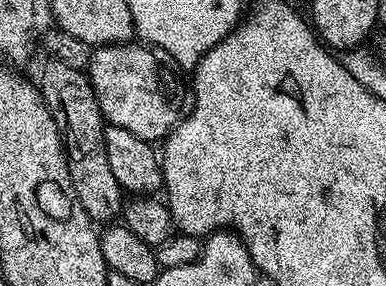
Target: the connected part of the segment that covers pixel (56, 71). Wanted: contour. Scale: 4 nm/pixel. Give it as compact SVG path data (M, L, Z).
M50 58L48 62L49 64L41 71L39 90L43 101L49 107L49 112L53 114L55 125L61 131L61 143L65 147L75 197L81 202L94 224L108 224L116 220L113 219L116 215L118 218L122 214L123 192L119 181L115 181L115 173L111 173L111 164L107 162L107 124L101 115L99 101L84 70L77 71L54 58Z

